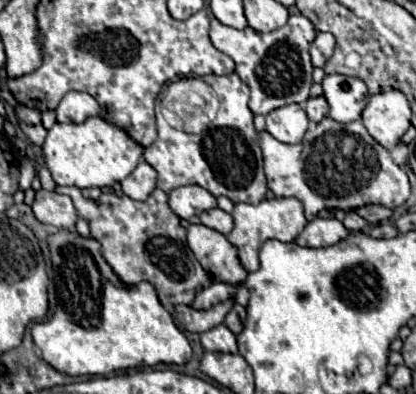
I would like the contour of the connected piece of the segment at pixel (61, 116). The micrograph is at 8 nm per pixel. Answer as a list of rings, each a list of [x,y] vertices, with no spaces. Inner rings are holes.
[[[71,91],[57,105],[55,113],[59,123],[83,123],[85,119],[99,115],[99,103],[87,93]]]

